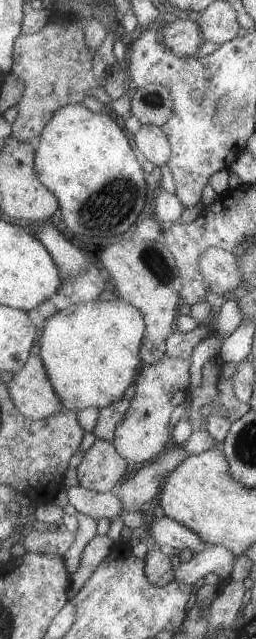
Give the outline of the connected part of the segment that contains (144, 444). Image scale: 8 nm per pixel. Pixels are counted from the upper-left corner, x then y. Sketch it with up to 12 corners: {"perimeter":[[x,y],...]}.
{"perimeter":[[213,328],[175,330],[167,355],[144,364],[116,450],[134,463],[173,443],[186,398],[192,351]]}

